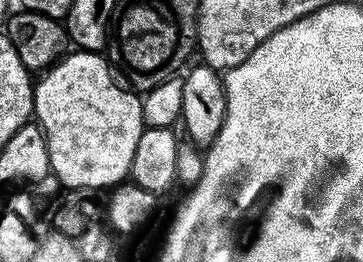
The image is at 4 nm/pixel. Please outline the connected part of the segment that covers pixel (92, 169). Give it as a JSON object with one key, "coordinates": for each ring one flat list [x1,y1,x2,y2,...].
{"coordinates":[[72,50,35,81,34,120,46,138,51,175,57,176,65,189,111,190,129,179,134,150,146,127,144,101,119,79,116,81,111,71,100,52]]}

